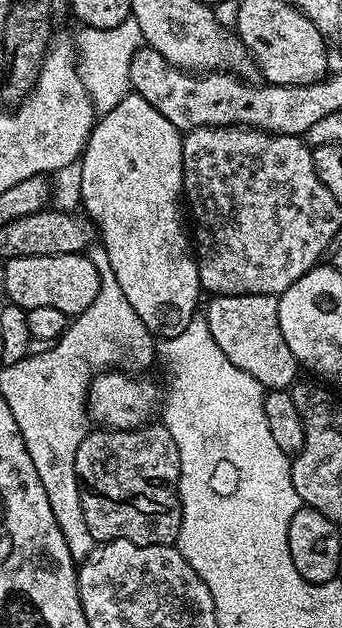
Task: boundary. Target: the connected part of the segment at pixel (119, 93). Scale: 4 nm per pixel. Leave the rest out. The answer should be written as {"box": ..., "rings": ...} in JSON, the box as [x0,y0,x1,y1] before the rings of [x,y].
{"box":[74,17,144,115],"rings":[[[131,17],[110,29],[82,27],[78,31],[74,37],[78,75],[85,83],[95,112],[103,115],[114,109],[129,94],[131,59],[144,43],[140,25]]]}

